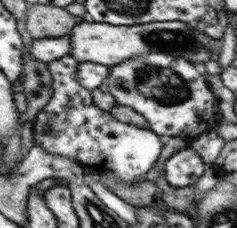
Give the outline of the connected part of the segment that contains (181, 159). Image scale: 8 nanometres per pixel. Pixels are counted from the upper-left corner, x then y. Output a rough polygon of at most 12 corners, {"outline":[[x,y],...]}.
{"outline":[[192,147],[166,161],[164,177],[172,187],[191,186],[205,164]]}

